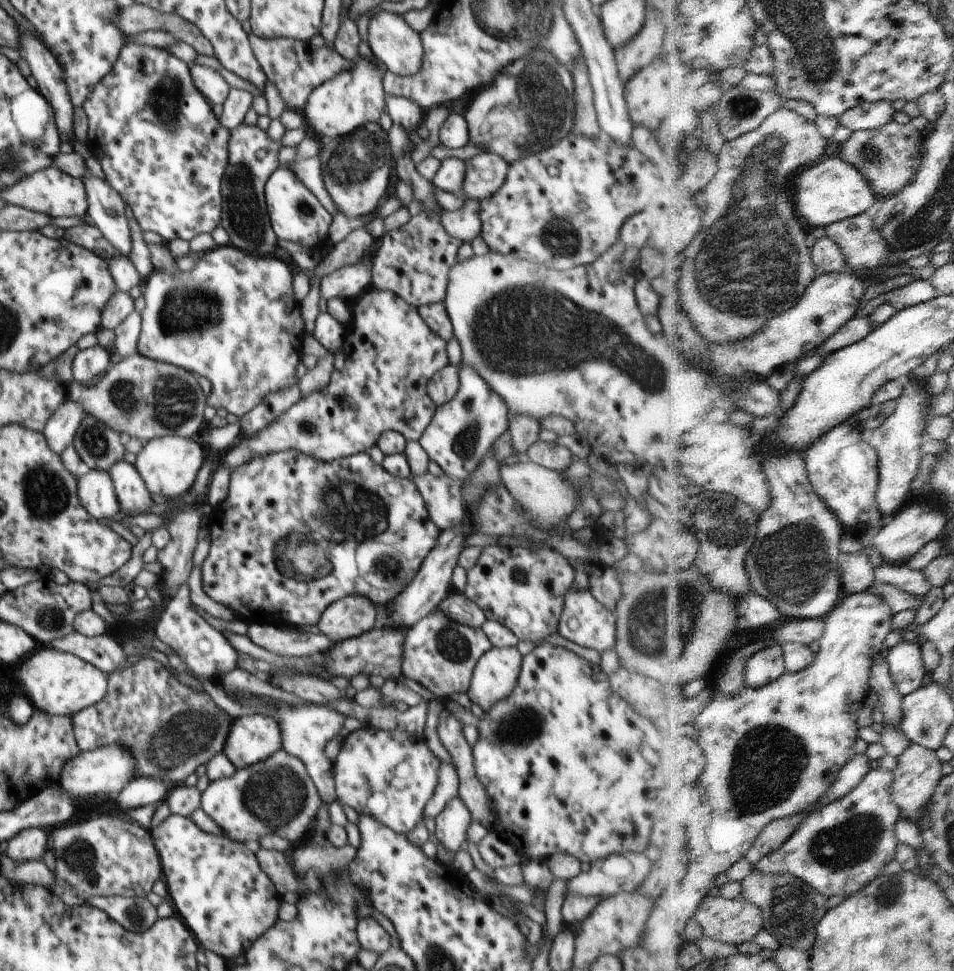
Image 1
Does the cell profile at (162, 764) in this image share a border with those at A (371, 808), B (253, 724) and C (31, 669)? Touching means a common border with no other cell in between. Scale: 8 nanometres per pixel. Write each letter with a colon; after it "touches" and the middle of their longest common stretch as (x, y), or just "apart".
A: apart
B: touches (227, 735)
C: touches (94, 703)

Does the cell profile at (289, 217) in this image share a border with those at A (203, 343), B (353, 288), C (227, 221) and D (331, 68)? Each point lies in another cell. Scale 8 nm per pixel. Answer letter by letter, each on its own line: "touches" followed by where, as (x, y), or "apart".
A: apart
B: apart
C: touches (265, 203)
D: apart

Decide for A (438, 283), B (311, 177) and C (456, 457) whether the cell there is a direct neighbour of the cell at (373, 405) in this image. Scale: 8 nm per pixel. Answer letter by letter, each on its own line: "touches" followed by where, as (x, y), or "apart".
A: touches (395, 294)
B: apart
C: touches (427, 424)

